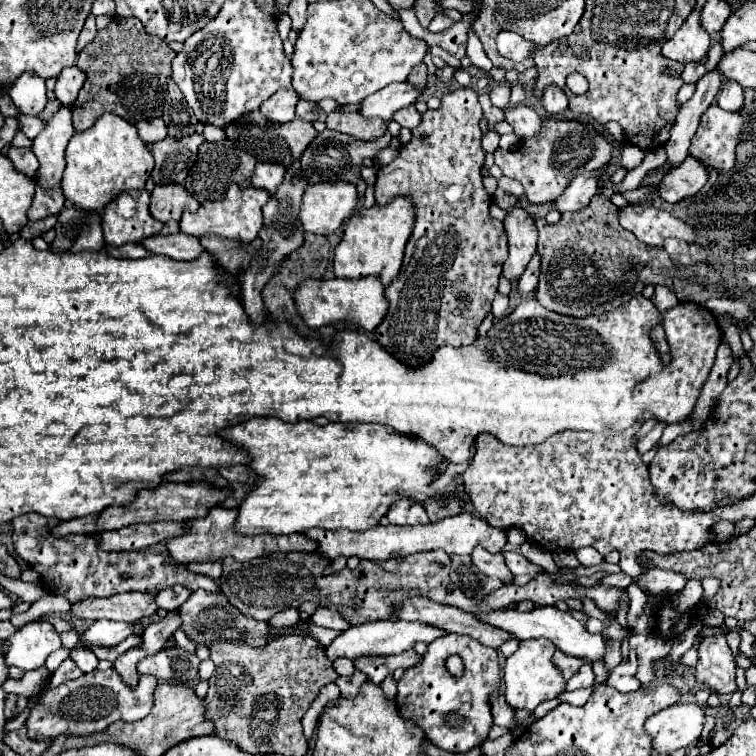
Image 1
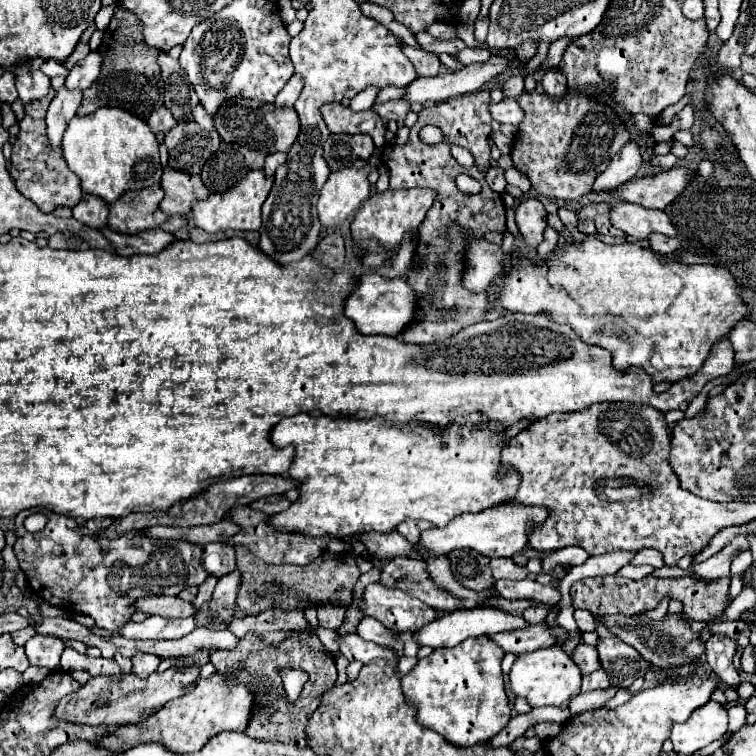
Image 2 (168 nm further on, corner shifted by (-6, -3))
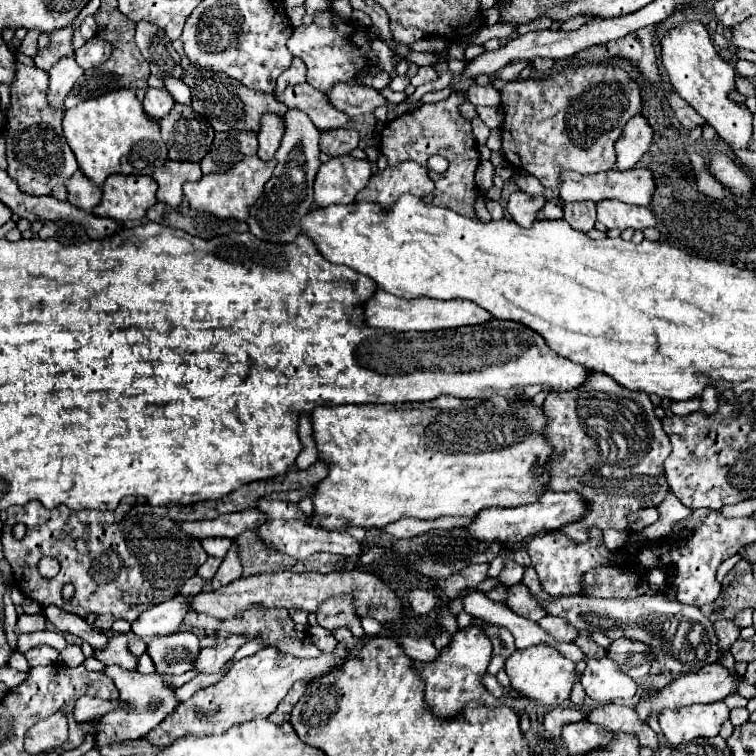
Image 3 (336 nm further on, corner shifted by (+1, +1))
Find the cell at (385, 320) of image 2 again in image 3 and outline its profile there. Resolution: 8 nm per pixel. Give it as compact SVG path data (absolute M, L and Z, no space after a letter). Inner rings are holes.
M377 291L375 297L365 305L365 315L367 315L367 325L371 327L383 327L383 329L393 329L393 331L435 331L435 329L455 329L463 325L481 325L491 321L489 311L477 307L475 303L453 299L453 301L437 301L429 297L419 297L419 299L399 299L387 291Z

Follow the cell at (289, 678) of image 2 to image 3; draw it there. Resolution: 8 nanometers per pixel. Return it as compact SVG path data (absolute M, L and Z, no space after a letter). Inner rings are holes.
M337 641L337 649L333 653L321 651L321 655L313 657L313 659L283 655L277 651L277 647L267 647L265 651L257 653L253 657L237 661L233 665L233 669L217 685L209 685L209 687L197 691L191 699L183 701L171 717L167 717L157 729L153 729L147 735L147 739L153 745L167 747L169 743L173 743L189 733L191 735L219 735L237 723L255 719L257 715L269 717L277 709L279 701L287 695L289 687L295 681L309 681L317 675L323 675L329 669L341 665L341 661L345 661L347 657L349 657L349 651L347 651L345 643L341 643L341 641Z

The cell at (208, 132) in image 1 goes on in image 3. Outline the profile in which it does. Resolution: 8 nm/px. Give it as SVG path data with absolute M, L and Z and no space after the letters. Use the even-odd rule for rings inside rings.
M163 79L163 85L173 93L177 103L191 105L191 91L183 81L179 81L179 79Z

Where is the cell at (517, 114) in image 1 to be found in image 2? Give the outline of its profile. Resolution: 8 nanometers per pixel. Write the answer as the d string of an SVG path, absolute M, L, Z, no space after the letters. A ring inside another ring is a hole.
M502 99L500 103L490 103L490 113L494 121L508 123L514 127L518 127L524 121L524 111L514 99Z

